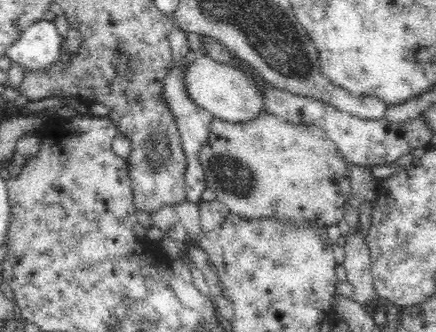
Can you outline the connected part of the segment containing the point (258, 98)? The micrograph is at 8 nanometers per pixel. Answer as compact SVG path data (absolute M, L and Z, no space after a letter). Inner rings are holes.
M198 54L196 60L193 60L188 67L184 67L181 78L184 78L189 99L211 113L213 118L232 123L247 123L268 111L265 94L259 88L257 81L254 81L245 70L233 64L227 65Z

